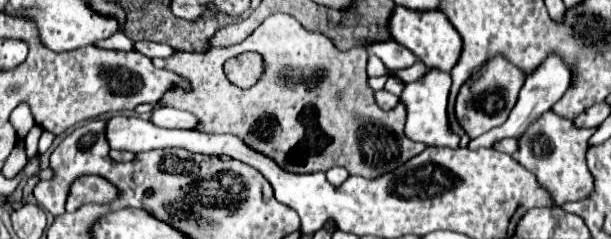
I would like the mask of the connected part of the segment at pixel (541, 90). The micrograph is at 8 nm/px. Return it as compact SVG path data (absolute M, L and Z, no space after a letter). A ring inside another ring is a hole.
M548 56L546 62L542 62L534 74L530 74L520 90L520 96L518 96L518 102L516 106L512 108L508 120L498 126L498 128L492 128L488 134L482 134L474 140L470 140L468 148L470 150L478 150L478 148L494 148L496 142L500 142L502 138L520 138L520 134L524 134L524 130L528 130L528 126L532 126L532 122L536 122L536 118L540 118L540 114L548 112L560 98L562 94L566 92L566 88L570 86L570 70L566 68L566 64L558 58L558 56Z

